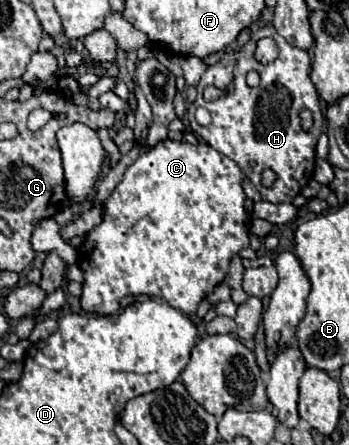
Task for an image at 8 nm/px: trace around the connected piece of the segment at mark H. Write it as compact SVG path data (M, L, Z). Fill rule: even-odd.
M264 26L252 34L250 42L240 52L226 50L222 60L216 62L214 66L210 66L202 74L202 80L196 86L196 90L198 90L198 98L194 104L188 106L188 118L190 118L190 126L192 126L194 134L198 138L202 136L202 140L208 146L212 146L216 152L232 158L244 170L244 174L250 178L250 182L258 188L258 192L262 194L262 200L292 202L314 176L314 162L316 162L314 150L316 150L316 142L324 130L324 116L320 110L320 98L318 98L314 84L310 82L310 56L308 56L308 52L288 44L274 30L274 26ZM264 36L272 38L276 42L276 46L280 48L278 58L274 62L268 62L268 64L260 64L254 56L256 42ZM250 70L256 70L262 78L260 86L256 86L256 88L246 86L246 72L250 72ZM208 84L214 84L218 88L230 88L232 92L220 100L204 102L202 90ZM198 106L206 108L212 114L210 126L200 126L194 120L194 112ZM304 106L316 106L316 120L314 120L314 126L310 132L304 132L300 128L298 112ZM252 160L256 164L248 172L248 162L252 162ZM264 168L274 170L278 176L272 188L264 188L260 182L260 172Z

